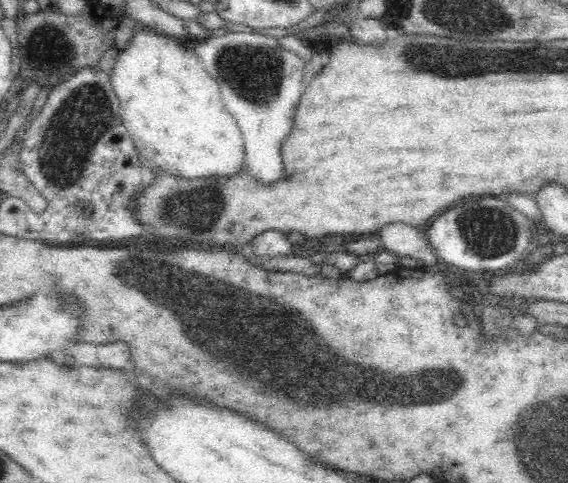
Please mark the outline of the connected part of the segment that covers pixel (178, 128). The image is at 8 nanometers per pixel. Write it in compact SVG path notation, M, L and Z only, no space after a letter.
M150 29L135 30L130 44L121 50L117 57L117 62L114 64L110 73L111 83L115 87L115 93L118 94L122 106L122 119L124 125L127 127L131 138L135 141L136 147L141 156L145 156L147 160L157 168L161 173L171 175L175 178L192 181L197 178L233 178L237 174L241 174L245 170L245 149L246 144L242 130L236 123L234 116L224 107L222 98L219 94L218 83L214 78L203 68L201 61L195 55L190 54L181 47L177 41L171 40L170 37L159 35Z

